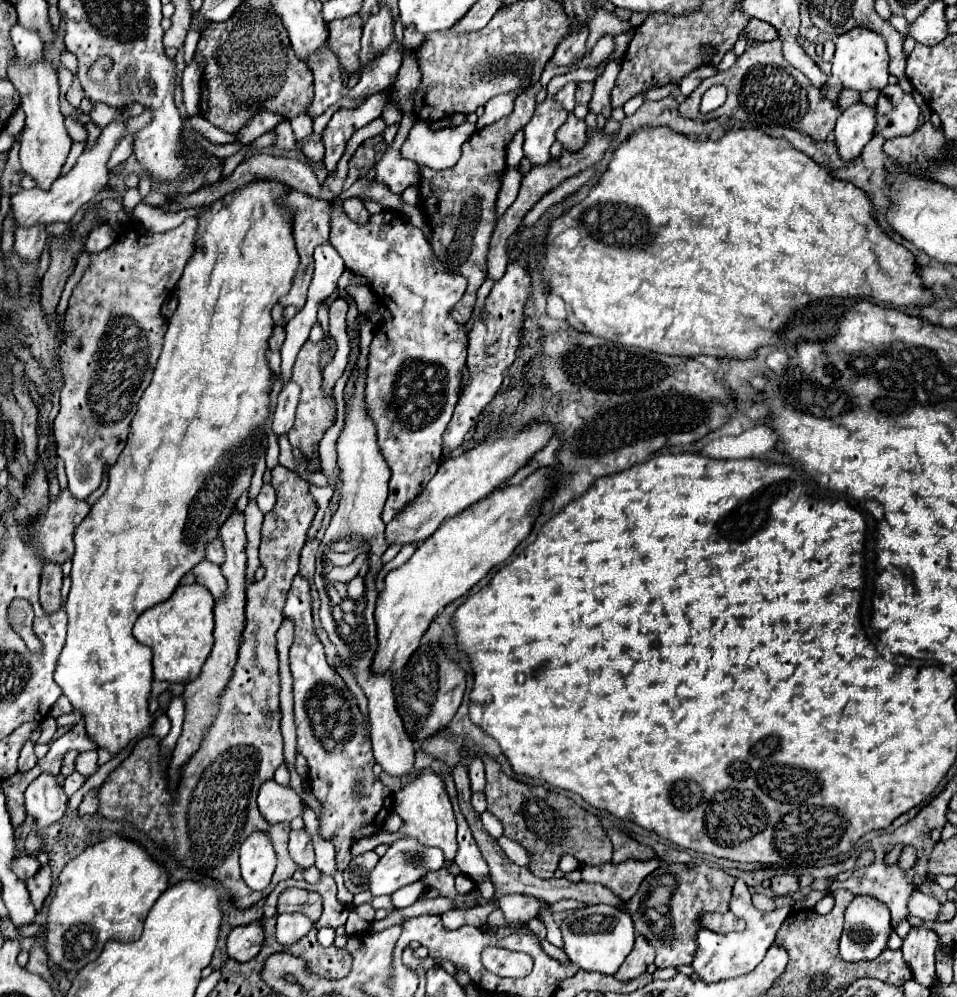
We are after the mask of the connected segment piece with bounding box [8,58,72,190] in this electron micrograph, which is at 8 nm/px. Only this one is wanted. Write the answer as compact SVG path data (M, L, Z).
M46 58L38 60L32 66L20 66L18 60L12 60L12 68L8 68L10 80L16 84L22 96L22 110L26 112L26 128L22 130L20 140L20 162L22 170L34 178L36 186L42 190L50 190L52 182L60 176L60 170L68 158L72 140L64 128L64 116L58 104L58 76Z

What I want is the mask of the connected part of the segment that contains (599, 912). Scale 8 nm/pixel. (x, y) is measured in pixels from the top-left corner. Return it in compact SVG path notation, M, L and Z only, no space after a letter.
M606 904L574 910L574 914L570 914L570 918L562 922L560 930L566 944L566 956L574 964L578 964L586 972L602 972L608 976L612 976L620 968L624 958L632 952L636 938L630 916L626 912L620 912L620 908Z

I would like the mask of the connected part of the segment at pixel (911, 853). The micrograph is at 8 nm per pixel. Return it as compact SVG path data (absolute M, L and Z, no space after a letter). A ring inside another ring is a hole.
M908 844L908 846L904 846L904 850L902 850L902 854L900 854L898 866L904 868L904 870L910 870L910 868L914 866L914 862L916 862L916 848Z

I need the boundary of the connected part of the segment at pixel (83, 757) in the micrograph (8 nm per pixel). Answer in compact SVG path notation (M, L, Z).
M96 750L80 752L76 758L75 770L86 778L92 776L99 768Z

